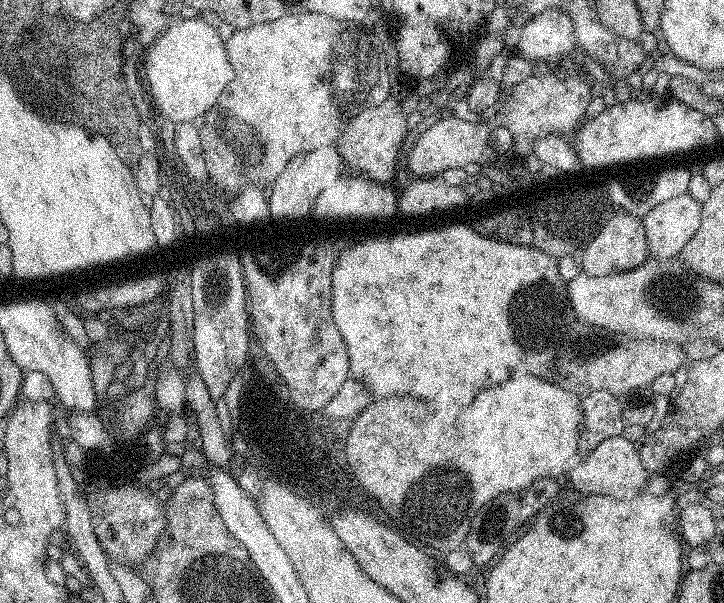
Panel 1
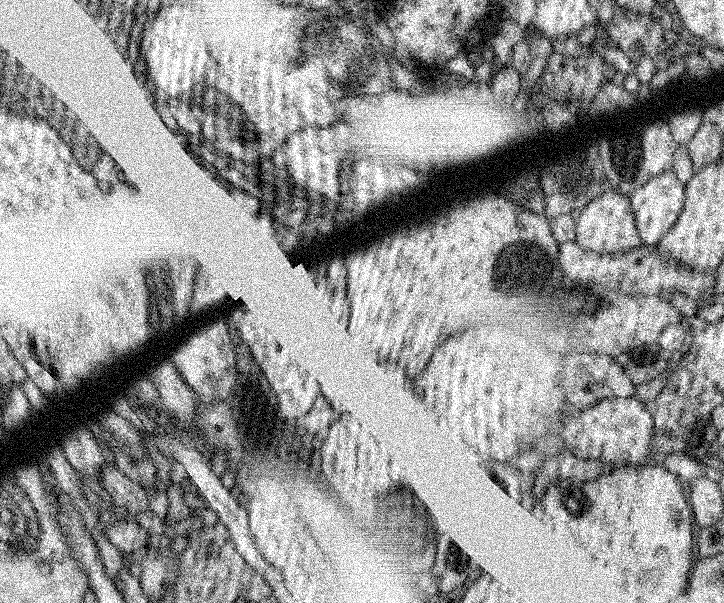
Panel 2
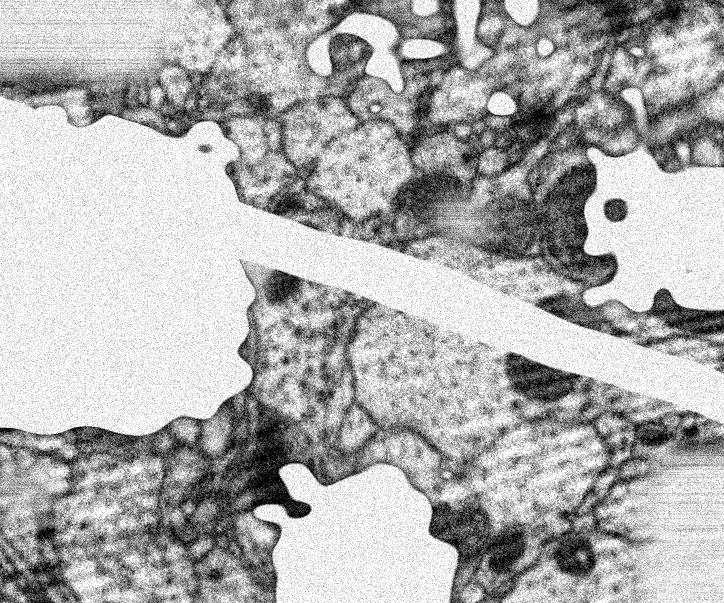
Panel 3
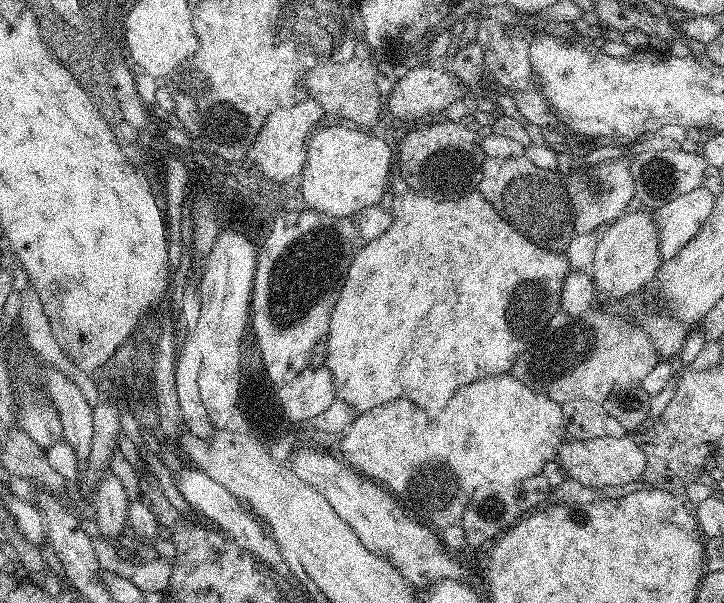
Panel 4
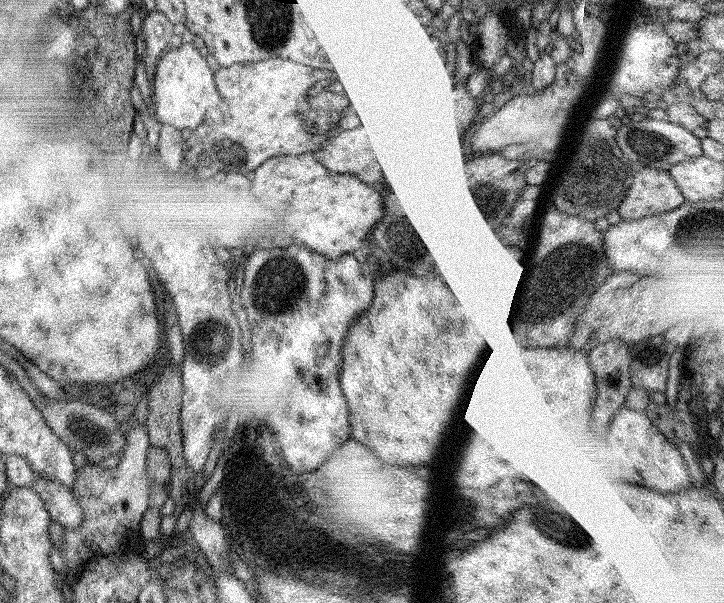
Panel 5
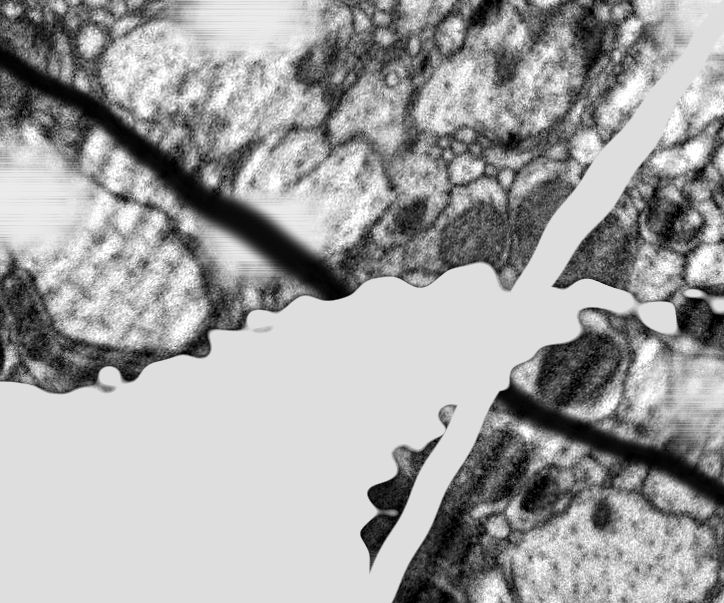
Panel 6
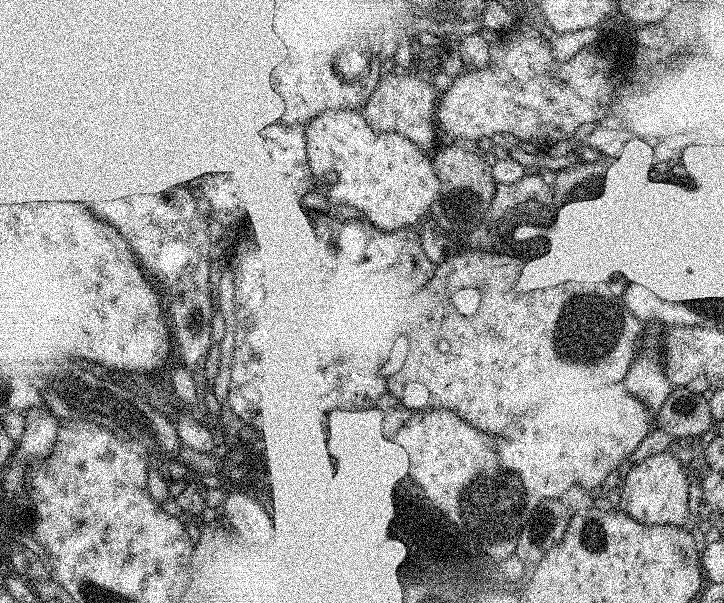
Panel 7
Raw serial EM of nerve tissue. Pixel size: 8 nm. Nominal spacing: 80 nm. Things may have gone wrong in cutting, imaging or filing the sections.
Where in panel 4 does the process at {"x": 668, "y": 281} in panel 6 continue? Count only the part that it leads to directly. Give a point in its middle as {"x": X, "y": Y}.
{"x": 626, "y": 256}

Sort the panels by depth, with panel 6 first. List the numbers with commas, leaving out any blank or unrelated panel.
6, 7, 3, 5, 1, 2, 4

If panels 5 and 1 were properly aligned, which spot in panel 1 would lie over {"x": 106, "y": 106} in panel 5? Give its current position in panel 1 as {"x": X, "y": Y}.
{"x": 100, "y": 106}

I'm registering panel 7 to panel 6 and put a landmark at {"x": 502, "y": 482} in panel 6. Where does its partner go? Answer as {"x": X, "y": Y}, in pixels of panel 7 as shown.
{"x": 513, "y": 515}

